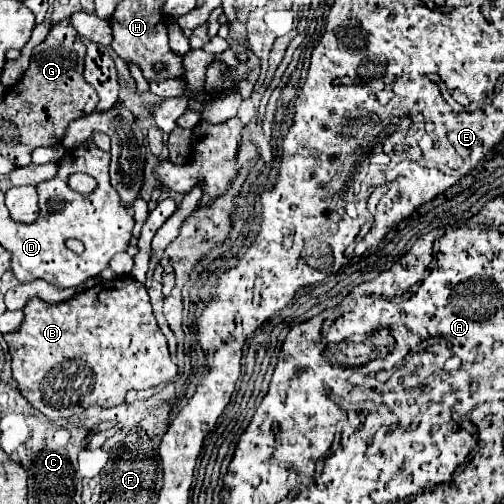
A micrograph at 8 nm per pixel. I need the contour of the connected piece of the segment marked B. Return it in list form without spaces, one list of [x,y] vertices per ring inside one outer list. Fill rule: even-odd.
[[[119,275],[111,281],[99,281],[95,287],[79,293],[77,297],[71,297],[67,301],[61,301],[61,303],[47,303],[43,299],[29,299],[27,305],[23,307],[23,313],[25,313],[25,319],[21,323],[21,327],[13,333],[5,333],[5,341],[9,345],[9,353],[11,353],[11,359],[13,359],[13,379],[19,383],[19,391],[23,393],[23,397],[35,407],[39,409],[47,419],[51,421],[65,421],[73,415],[81,415],[89,405],[101,405],[101,407],[115,407],[123,401],[123,397],[127,395],[127,391],[131,389],[151,389],[151,387],[157,387],[161,383],[169,383],[175,379],[177,375],[177,365],[171,361],[169,357],[169,349],[167,349],[167,341],[161,333],[161,329],[157,327],[157,321],[155,321],[155,315],[151,311],[151,303],[149,303],[149,295],[147,295],[147,289],[143,283],[135,281],[131,275]]]

